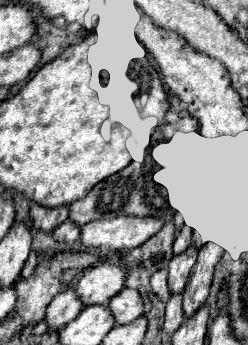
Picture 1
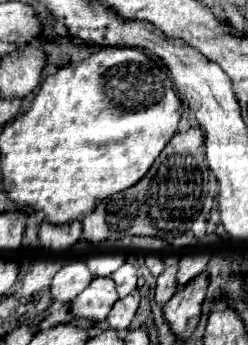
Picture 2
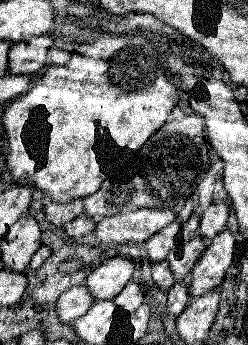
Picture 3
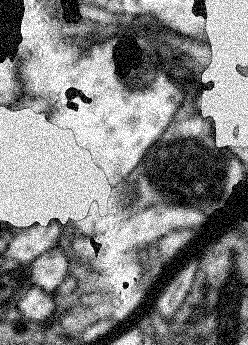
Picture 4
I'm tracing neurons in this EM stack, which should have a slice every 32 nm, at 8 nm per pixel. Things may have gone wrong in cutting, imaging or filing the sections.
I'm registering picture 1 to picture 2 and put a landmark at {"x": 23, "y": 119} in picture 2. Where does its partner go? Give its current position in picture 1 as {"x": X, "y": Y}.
{"x": 13, "y": 100}

